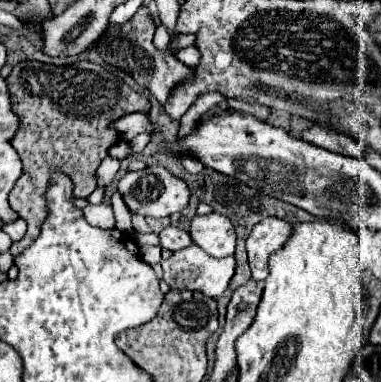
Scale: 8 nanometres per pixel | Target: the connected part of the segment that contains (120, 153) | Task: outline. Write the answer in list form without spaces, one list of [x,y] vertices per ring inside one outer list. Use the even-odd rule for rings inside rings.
[[[120,140],[111,147],[108,154],[119,160],[123,160],[128,157],[129,150],[130,150],[130,143]]]

